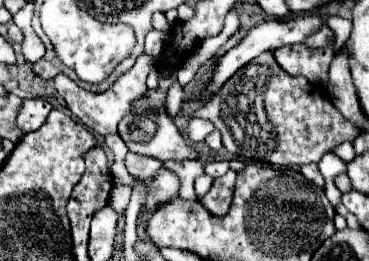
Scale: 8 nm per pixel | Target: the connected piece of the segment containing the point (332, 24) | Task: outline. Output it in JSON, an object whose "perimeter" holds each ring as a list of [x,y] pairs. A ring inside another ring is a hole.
{"perimeter":[[[329,17],[327,25],[332,29],[335,37],[334,55],[340,55],[346,41],[350,37],[352,21],[341,17]]]}

